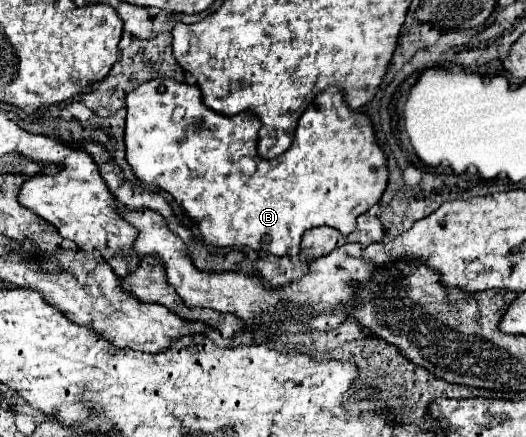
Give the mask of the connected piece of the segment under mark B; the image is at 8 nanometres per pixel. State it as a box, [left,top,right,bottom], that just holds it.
[126,77,388,257]

